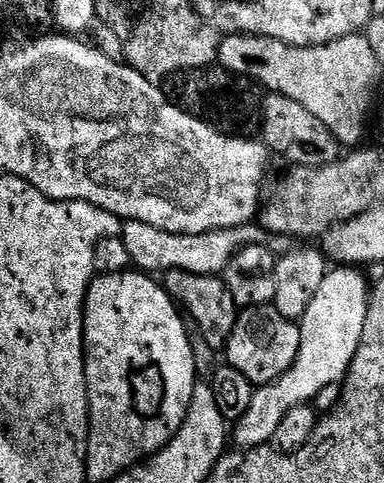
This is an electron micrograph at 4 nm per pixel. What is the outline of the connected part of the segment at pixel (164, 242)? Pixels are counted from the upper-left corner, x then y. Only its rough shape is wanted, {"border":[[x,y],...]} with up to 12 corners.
{"border":[[128,220],[121,235],[147,274],[222,273],[231,255],[262,244],[254,223],[205,234]]}

